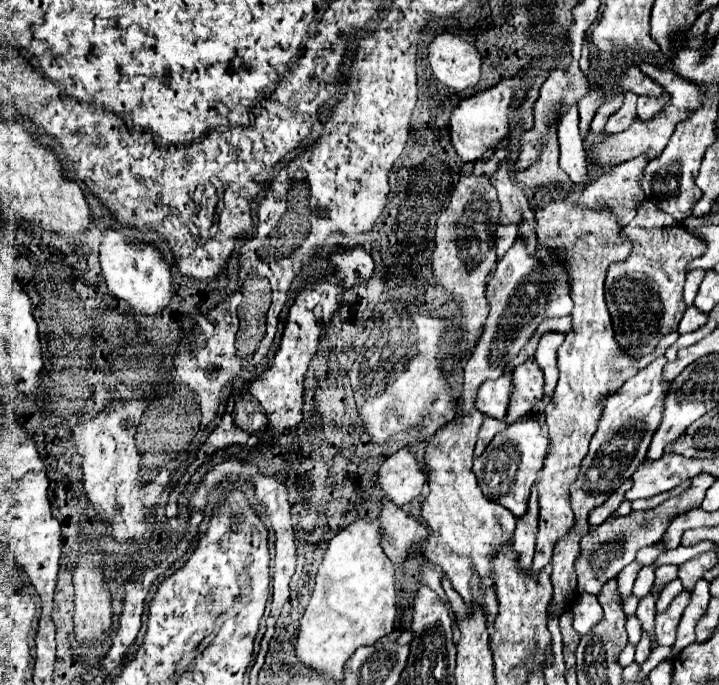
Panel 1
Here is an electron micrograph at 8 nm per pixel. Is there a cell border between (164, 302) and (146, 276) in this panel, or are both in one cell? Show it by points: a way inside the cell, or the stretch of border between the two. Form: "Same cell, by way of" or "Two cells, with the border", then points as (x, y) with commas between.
Same cell, by way of (157, 298)

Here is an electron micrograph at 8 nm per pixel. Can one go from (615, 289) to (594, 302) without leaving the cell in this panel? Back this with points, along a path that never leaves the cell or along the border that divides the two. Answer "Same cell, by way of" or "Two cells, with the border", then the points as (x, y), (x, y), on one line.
Two cells, with the border (626, 236), (633, 241), (631, 254), (626, 260), (612, 264), (608, 268), (605, 279), (605, 301), (611, 316), (614, 336), (621, 350)

